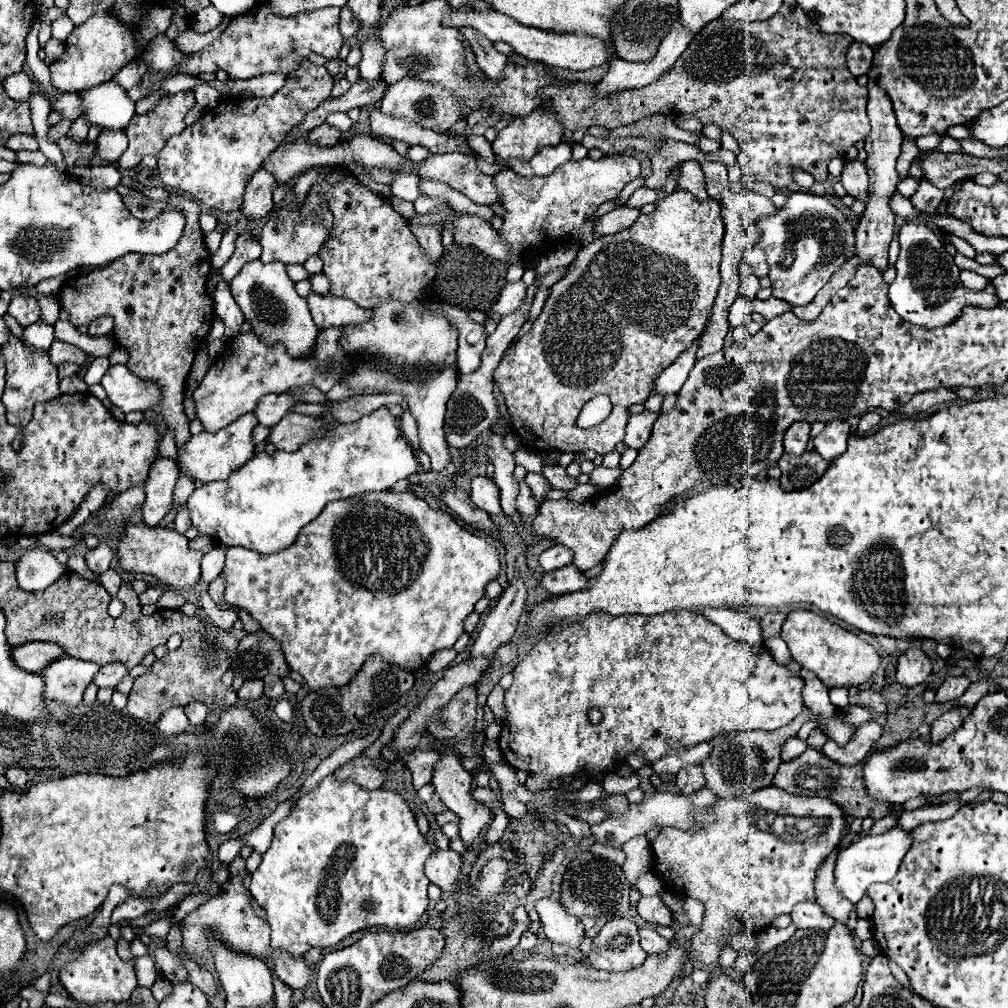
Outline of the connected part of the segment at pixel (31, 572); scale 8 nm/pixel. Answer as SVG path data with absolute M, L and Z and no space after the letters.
M29 548L23 552L17 568L17 582L23 590L45 590L49 588L67 568L57 562L51 550Z

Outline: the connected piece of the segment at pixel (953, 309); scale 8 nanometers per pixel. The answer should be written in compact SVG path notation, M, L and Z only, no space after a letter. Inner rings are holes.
M907 222L899 230L899 244L901 244L901 254L895 264L897 278L889 288L889 300L895 312L913 326L929 330L937 326L949 326L949 322L955 322L959 318L961 306L981 306L988 309L999 303L997 292L991 283L985 290L975 292L965 288L957 280L957 266L953 262L953 256L945 250L945 244L939 238L939 234L935 234L927 224ZM925 266L929 270L927 282L925 282Z

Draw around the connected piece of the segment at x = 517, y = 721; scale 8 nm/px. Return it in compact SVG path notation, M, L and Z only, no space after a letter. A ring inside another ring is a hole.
M671 610L663 612L657 616L609 616L605 612L591 612L589 616L581 618L579 622L559 622L549 630L547 636L543 636L531 652L515 666L513 670L515 682L511 688L505 692L505 710L507 716L501 722L503 730L499 736L499 748L503 752L503 758L507 764L511 764L515 770L523 770L529 774L539 774L545 780L555 780L561 776L575 776L575 778L585 778L591 780L597 772L615 772L621 762L629 754L633 754L637 748L645 752L647 762L651 764L653 758L661 758L669 748L681 748L681 746L693 746L699 742L707 742L713 736L721 732L731 732L731 730L777 730L781 726L787 726L795 716L801 714L803 710L803 678L797 674L791 674L785 666L779 666L769 650L765 646L749 646L743 642L737 642L729 638L717 624L709 622L697 612L691 610ZM591 710L601 712L601 722L591 724L589 714Z

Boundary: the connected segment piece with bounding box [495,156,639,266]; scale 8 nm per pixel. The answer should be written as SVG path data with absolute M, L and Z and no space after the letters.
M603 156L599 160L583 158L569 160L559 166L553 174L541 178L525 178L505 168L495 176L497 188L501 192L501 202L505 206L505 218L501 228L501 238L511 246L513 264L522 265L529 258L535 258L532 250L551 248L573 233L590 236L596 221L592 216L601 204L611 202L619 192L639 176L639 160L633 156Z

